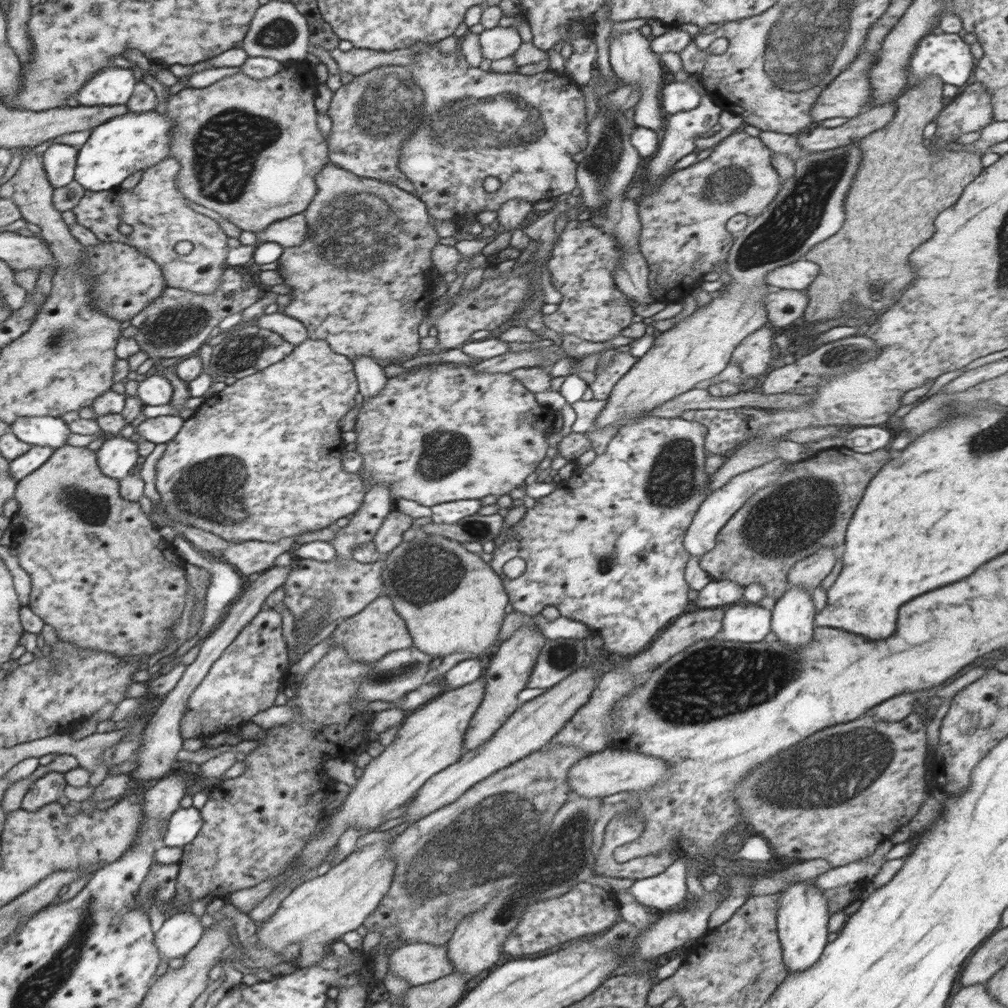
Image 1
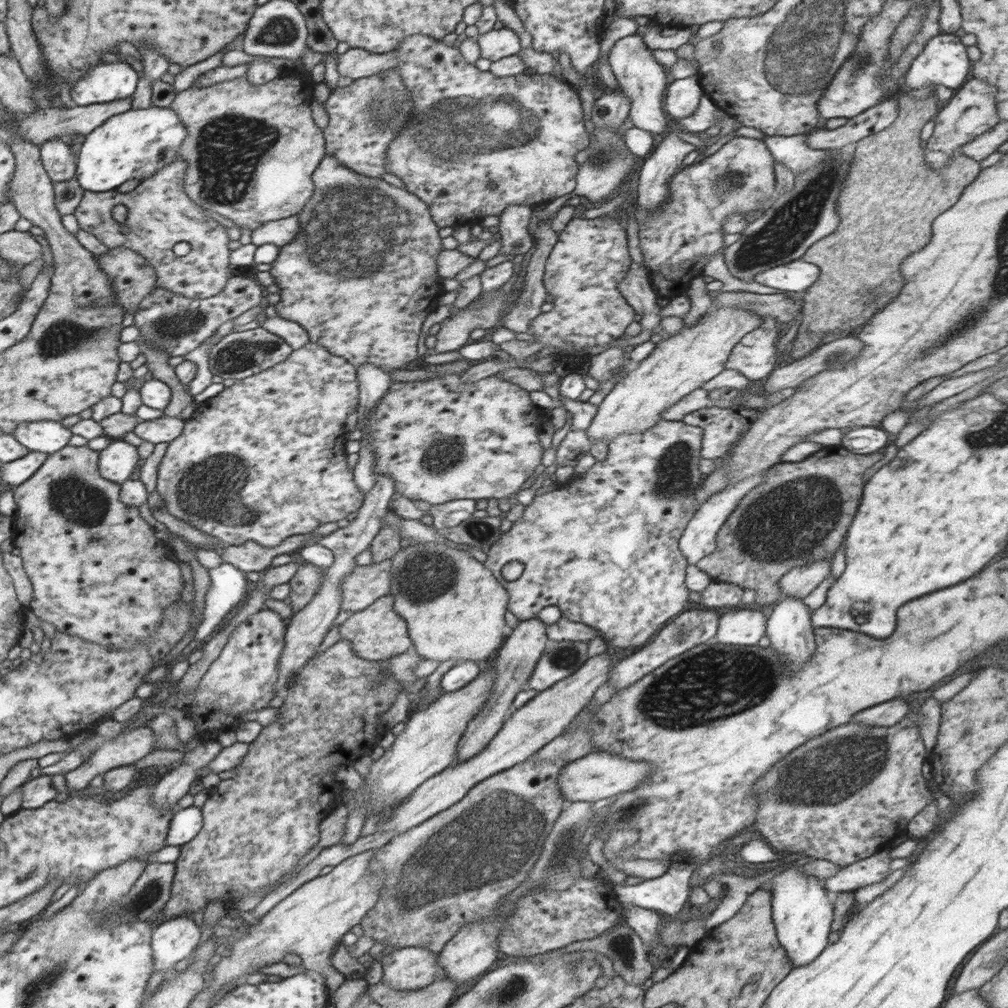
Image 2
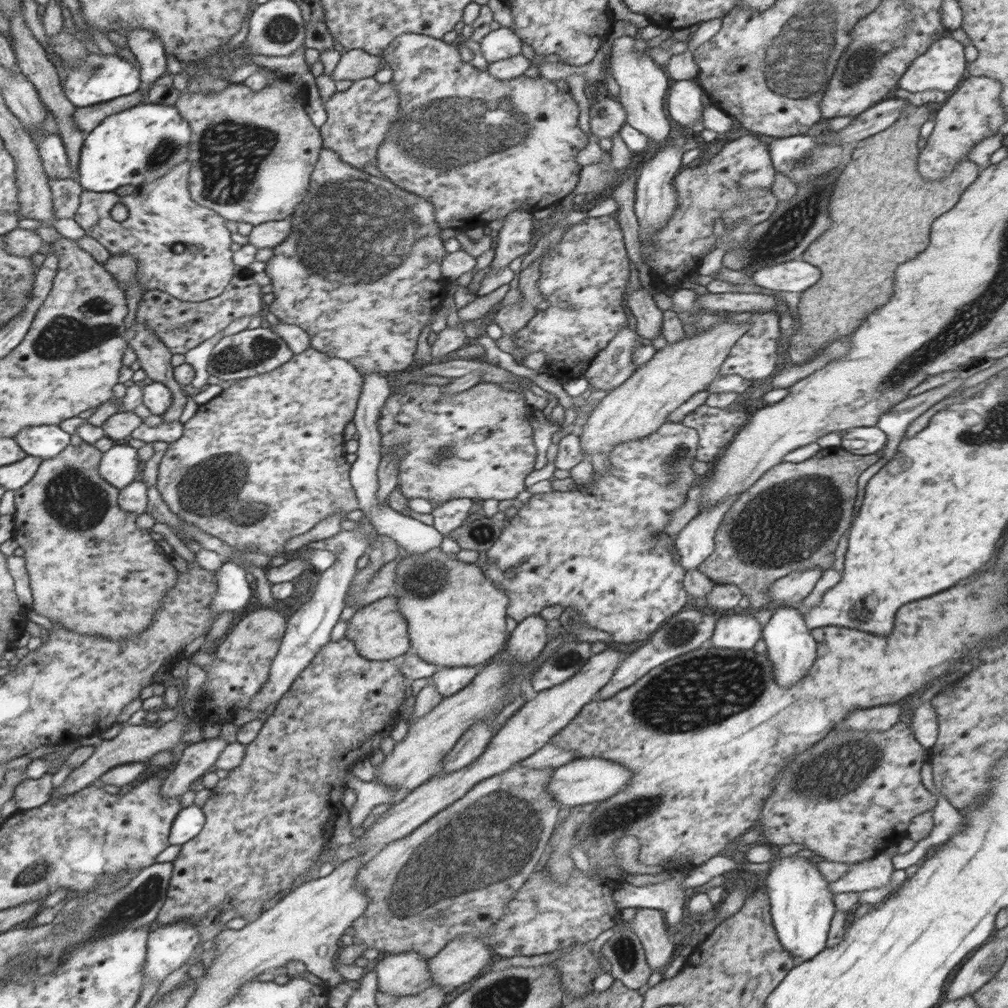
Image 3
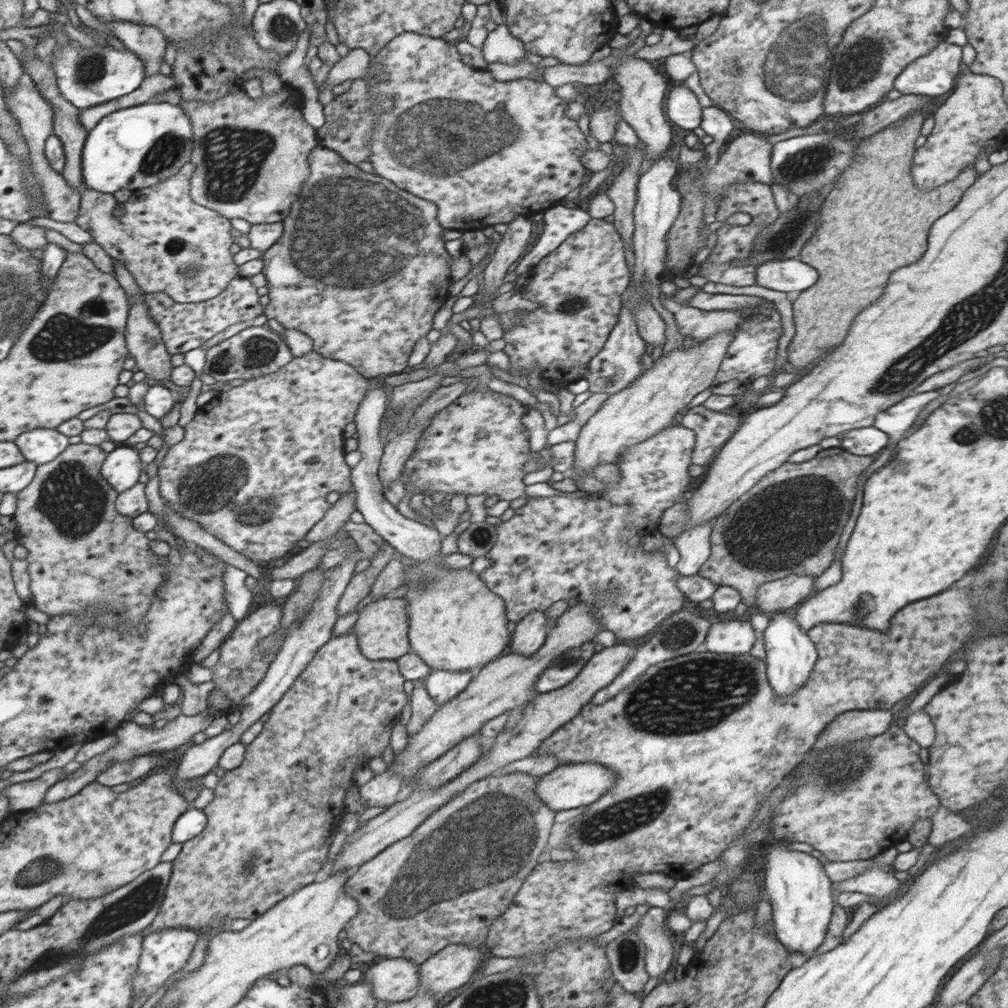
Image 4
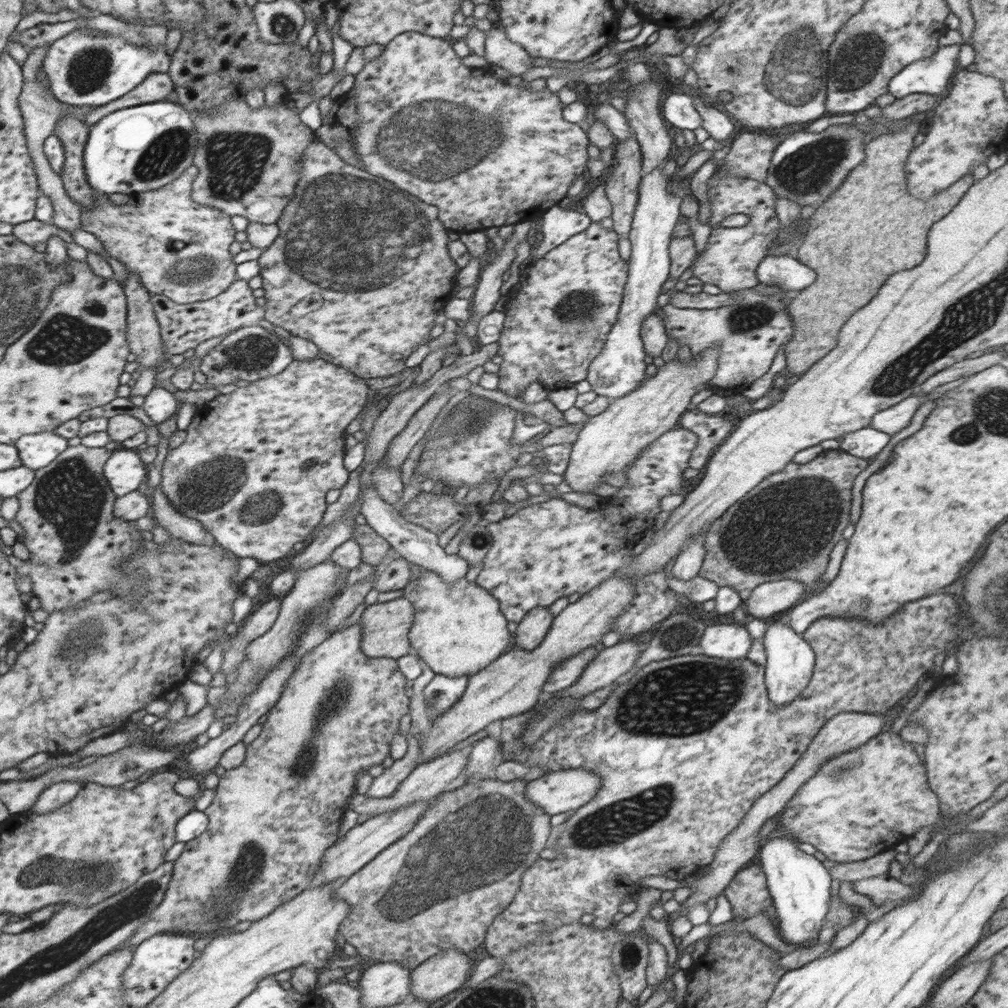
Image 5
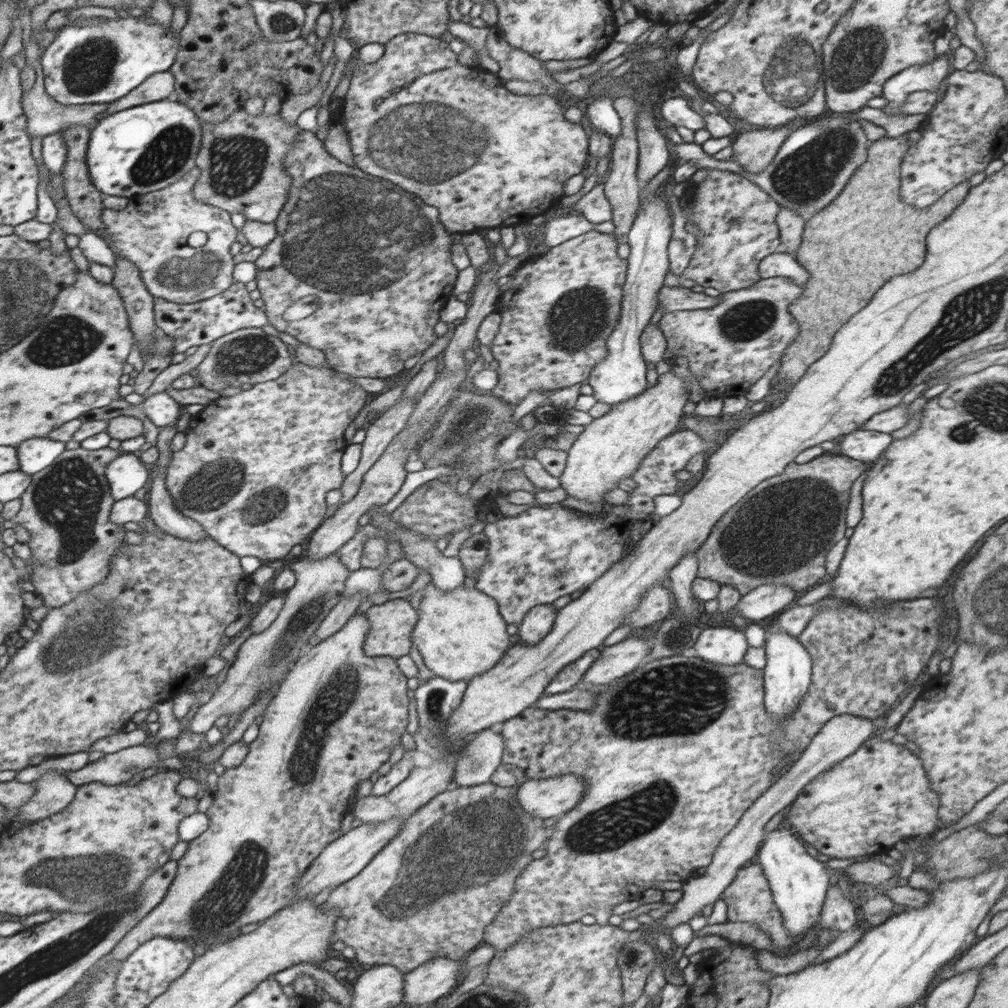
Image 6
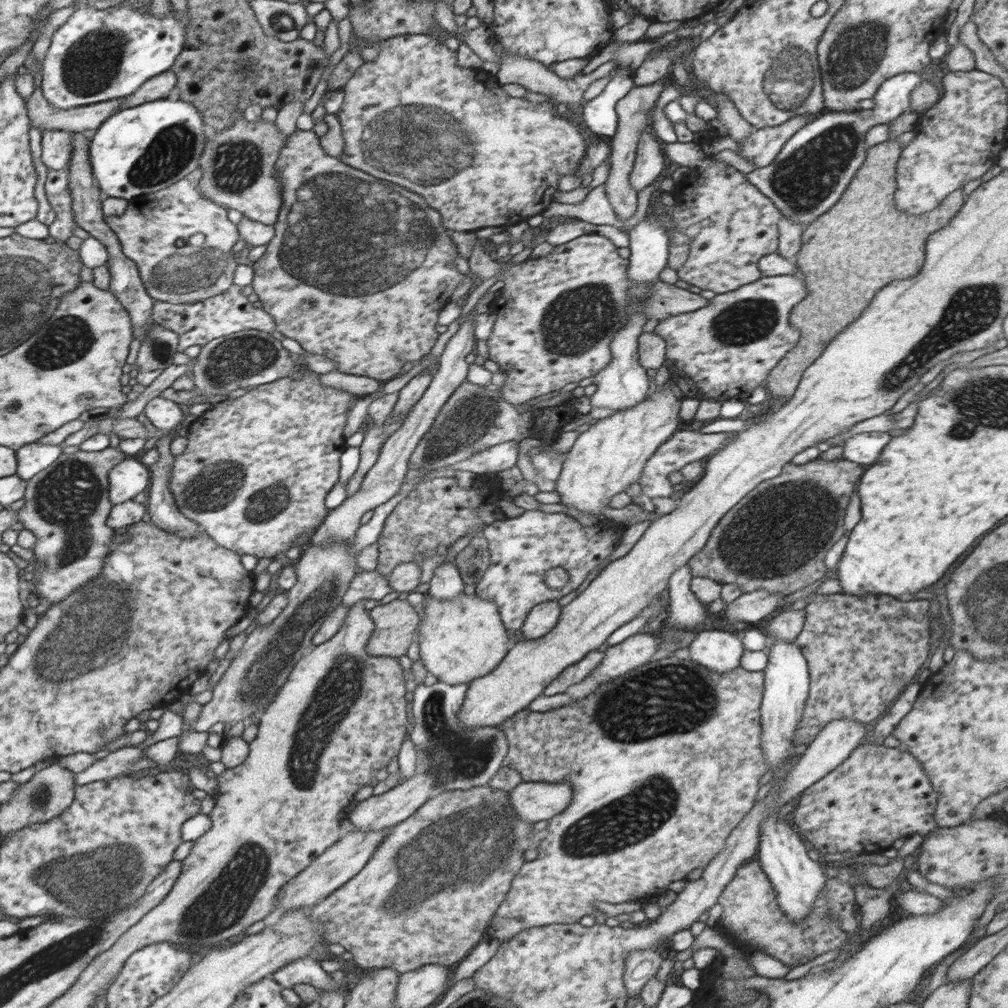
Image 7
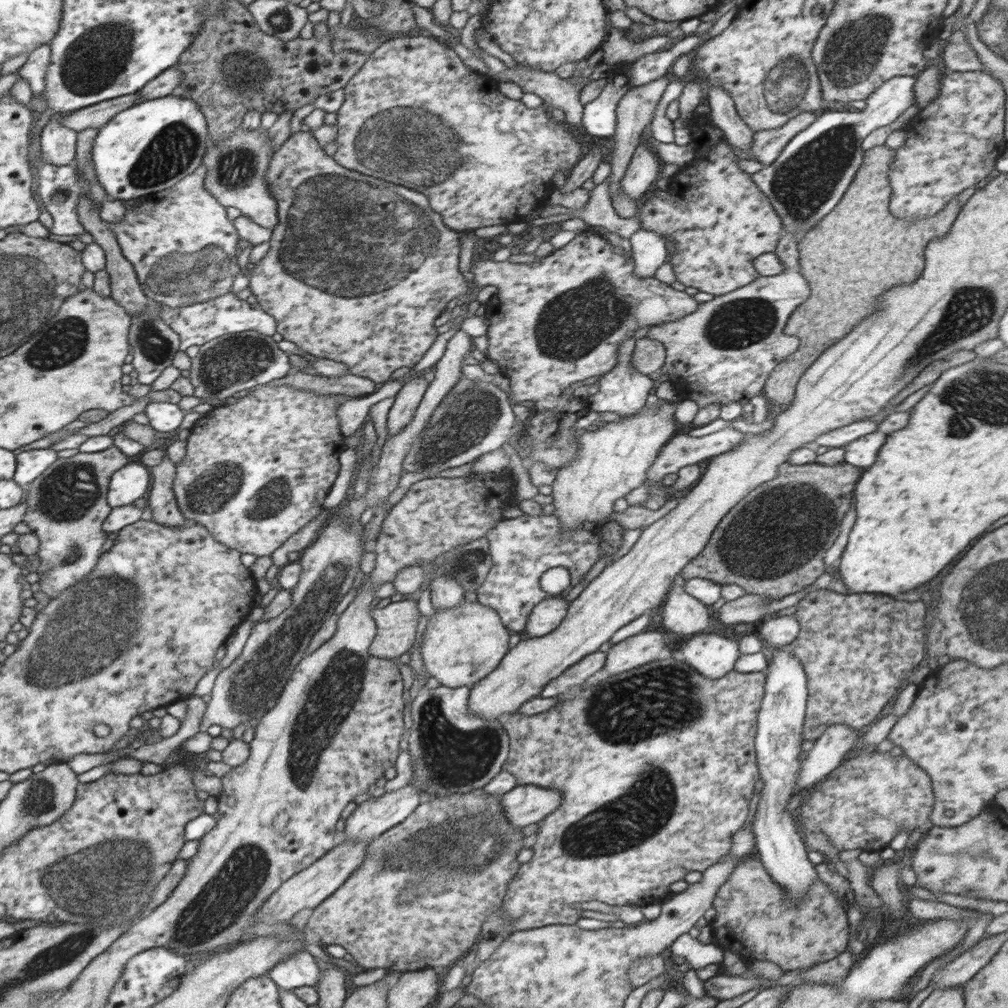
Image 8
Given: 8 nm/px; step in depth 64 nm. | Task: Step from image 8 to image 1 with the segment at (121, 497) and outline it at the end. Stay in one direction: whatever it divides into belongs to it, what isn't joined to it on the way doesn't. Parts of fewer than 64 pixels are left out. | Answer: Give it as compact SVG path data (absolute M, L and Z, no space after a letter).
M108 436L96 451L100 468L108 476L120 480L126 477L138 462L138 446L127 437Z

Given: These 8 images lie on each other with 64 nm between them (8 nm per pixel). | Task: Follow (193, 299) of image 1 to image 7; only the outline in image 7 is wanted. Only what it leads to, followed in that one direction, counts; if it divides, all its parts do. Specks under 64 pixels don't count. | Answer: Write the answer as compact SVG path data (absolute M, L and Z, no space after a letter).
M234 284L232 288L195 302L194 304L174 304L155 300L151 318L162 329L170 330L179 338L178 352L184 352L190 346L204 346L210 340L240 332L242 330L260 330L266 333L275 331L274 319L262 307L253 306L248 297L242 293L242 287Z

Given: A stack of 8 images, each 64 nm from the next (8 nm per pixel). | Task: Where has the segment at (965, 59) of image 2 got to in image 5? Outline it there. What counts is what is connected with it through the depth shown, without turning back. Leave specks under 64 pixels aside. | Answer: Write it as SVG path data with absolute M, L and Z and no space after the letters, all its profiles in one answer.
M961 46L938 47L929 58L904 67L889 83L889 92L896 99L905 99L908 95L923 93L940 95L948 90L952 78L956 75L956 64L959 64Z

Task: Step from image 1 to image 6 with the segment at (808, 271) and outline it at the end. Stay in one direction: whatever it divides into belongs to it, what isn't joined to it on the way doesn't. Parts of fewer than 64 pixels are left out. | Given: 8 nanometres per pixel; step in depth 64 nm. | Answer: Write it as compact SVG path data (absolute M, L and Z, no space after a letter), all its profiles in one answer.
M780 250L768 254L760 261L759 272L762 280L771 280L782 276L782 278L792 280L800 287L810 280L808 269L804 268L792 254Z

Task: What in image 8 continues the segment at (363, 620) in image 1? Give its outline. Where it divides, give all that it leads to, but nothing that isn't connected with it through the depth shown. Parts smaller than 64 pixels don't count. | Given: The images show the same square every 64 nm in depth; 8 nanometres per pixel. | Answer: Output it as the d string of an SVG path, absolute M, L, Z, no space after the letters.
M391 602L386 608L372 610L377 631L369 652L377 659L397 658L408 652L416 640L420 612L417 602Z

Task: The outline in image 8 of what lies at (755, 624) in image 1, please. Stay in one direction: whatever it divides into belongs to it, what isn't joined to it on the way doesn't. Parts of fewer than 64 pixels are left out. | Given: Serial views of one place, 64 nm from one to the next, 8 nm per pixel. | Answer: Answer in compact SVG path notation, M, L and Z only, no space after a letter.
M698 634L692 636L680 650L684 662L705 678L721 678L733 671L740 659L738 637L720 634Z

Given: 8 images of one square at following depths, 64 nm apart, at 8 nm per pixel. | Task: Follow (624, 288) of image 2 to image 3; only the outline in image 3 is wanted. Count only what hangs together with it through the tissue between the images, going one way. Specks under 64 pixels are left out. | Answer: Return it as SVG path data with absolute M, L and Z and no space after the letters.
M638 286L626 300L628 308L636 318L637 334L652 340L661 335L662 311L655 303L655 297L646 287Z

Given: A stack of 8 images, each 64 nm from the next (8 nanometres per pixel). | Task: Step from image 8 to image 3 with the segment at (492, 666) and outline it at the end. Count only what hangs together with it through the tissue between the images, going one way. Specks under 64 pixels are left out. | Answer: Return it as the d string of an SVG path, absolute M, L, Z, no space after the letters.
M441 547L426 554L404 554L396 560L397 568L393 595L399 601L396 608L406 618L412 652L429 664L442 668L460 666L485 666L494 654L503 650L510 638L506 630L508 596L501 592L483 574L476 564L465 564L455 554L445 554Z

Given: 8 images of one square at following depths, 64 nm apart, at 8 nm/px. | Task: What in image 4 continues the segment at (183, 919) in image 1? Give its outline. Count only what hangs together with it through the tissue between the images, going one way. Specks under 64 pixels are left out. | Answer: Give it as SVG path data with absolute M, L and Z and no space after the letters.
M176 927L150 931L143 941L143 952L140 956L139 968L136 968L136 978L134 978L134 996L132 1002L135 1002L142 995L152 996L158 988L163 986L174 974L186 966L194 946L196 946L198 934L196 930L186 927Z

